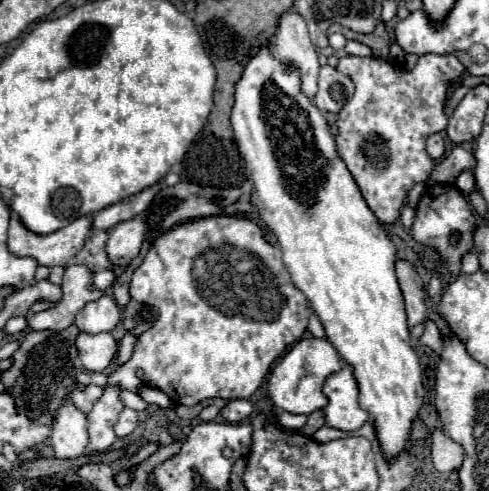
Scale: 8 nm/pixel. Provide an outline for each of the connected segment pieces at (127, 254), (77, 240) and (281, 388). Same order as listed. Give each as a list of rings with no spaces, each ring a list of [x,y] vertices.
[[[139,218],[117,224],[109,230],[107,254],[113,266],[127,266],[137,254],[145,240],[145,222]]]
[[[13,214],[11,222],[9,222],[9,250],[15,256],[33,256],[33,258],[37,258],[39,264],[45,264],[49,268],[67,266],[71,260],[75,260],[79,250],[85,246],[89,234],[91,234],[91,216],[81,216],[81,218],[73,220],[69,226],[55,230],[51,234],[35,234],[29,228],[25,228],[25,224],[19,220],[17,214]]]
[[[303,338],[295,342],[283,358],[275,364],[269,378],[269,396],[275,408],[291,414],[311,414],[327,406],[329,398],[323,394],[325,380],[341,370],[341,358],[327,338]]]

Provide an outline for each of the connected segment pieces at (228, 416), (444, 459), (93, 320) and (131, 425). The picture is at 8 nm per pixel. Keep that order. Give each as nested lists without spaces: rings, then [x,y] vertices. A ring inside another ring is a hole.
[[[231,400],[221,408],[221,416],[227,422],[243,422],[253,414],[251,400]]]
[[[437,430],[433,434],[433,442],[431,442],[431,456],[433,456],[433,464],[437,470],[441,472],[451,472],[461,468],[463,464],[463,448],[453,442],[445,432]]]
[[[101,296],[97,302],[89,302],[77,314],[74,324],[80,331],[87,334],[101,334],[101,332],[111,332],[121,320],[121,310],[117,302],[111,296]]]
[[[123,408],[123,412],[119,414],[119,420],[117,420],[117,426],[115,426],[115,434],[119,438],[123,436],[129,436],[137,426],[137,412],[131,410],[131,408]]]

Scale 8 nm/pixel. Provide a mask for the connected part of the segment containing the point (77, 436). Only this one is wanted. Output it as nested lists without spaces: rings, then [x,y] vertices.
[[[67,400],[57,410],[51,446],[55,458],[79,458],[87,452],[87,416]]]

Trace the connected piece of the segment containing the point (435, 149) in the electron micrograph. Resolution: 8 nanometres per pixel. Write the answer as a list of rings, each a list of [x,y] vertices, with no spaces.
[[[433,134],[433,136],[427,138],[427,154],[429,154],[435,162],[439,162],[439,160],[443,158],[443,154],[445,154],[445,144],[443,144],[441,134]]]

